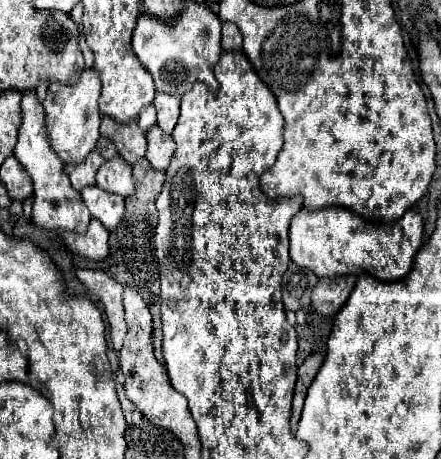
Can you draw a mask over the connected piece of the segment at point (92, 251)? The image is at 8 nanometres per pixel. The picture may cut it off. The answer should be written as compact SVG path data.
M91 219L91 225L83 237L67 237L65 245L73 255L87 257L91 261L101 261L109 255L109 233L99 225L99 221Z

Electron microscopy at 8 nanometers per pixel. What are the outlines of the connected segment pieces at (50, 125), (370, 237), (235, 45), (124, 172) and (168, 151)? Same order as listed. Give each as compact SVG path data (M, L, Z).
M85 69L77 85L61 85L61 83L49 85L47 97L43 101L45 131L49 135L51 149L67 165L83 163L85 157L97 145L99 123L101 123L101 113L99 113L99 107L97 107L99 93L101 93L101 81L99 81L99 75L93 69Z
M325 207L319 211L301 209L291 219L291 261L313 271L317 277L371 275L379 281L399 281L413 267L413 257L423 245L423 219L409 209L401 221L393 225L381 221L365 221L343 207Z
M223 23L223 51L241 51L241 33L233 23Z
M121 157L109 159L101 165L97 173L97 185L107 193L115 193L121 197L131 197L135 193L135 181L131 177L131 165L125 163Z
M157 125L147 133L147 161L151 163L153 169L157 171L165 171L171 163L171 157L175 153L175 141L171 135L163 133Z

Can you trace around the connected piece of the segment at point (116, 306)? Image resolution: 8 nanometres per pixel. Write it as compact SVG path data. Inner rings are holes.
M77 269L77 279L85 285L85 289L97 297L97 301L103 305L103 311L107 315L109 323L109 335L115 353L123 347L123 339L127 333L127 325L123 319L123 285L119 285L115 279L111 279L105 271L93 271L93 269Z

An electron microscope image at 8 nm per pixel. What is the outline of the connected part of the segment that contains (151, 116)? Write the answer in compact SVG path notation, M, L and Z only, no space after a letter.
M151 103L151 105L149 105L149 109L145 109L145 111L141 113L141 117L139 117L139 121L137 121L137 123L139 123L141 131L143 131L143 133L147 133L147 131L155 125L155 121L157 121L157 119L155 119L155 107L153 107L153 103Z

